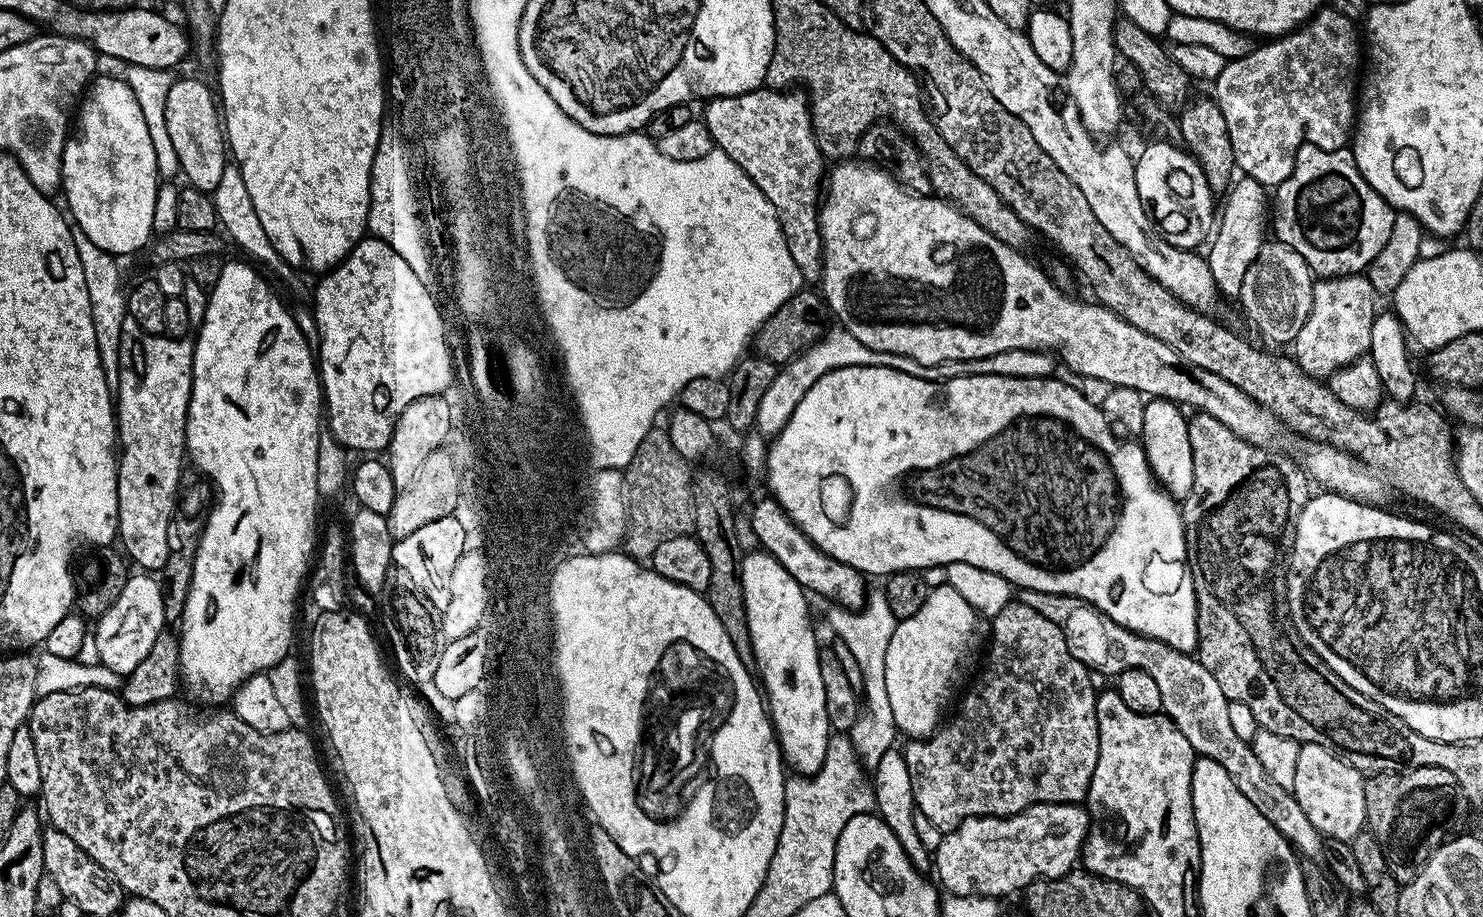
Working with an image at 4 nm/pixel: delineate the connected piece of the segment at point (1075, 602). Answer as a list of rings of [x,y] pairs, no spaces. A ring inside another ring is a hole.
[[[1023,589],[1018,596],[1019,603],[1030,606],[1042,614],[1042,618],[1050,618],[1054,626],[1062,630],[1066,638],[1066,646],[1078,662],[1082,662],[1093,673],[1115,678],[1122,670],[1146,670],[1150,678],[1162,693],[1164,708],[1180,708],[1180,712],[1171,713],[1170,718],[1186,734],[1186,742],[1190,742],[1197,756],[1214,758],[1230,778],[1234,778],[1234,786],[1250,798],[1250,802],[1282,834],[1301,857],[1320,858],[1324,854],[1325,839],[1319,830],[1306,818],[1302,806],[1298,806],[1291,791],[1278,782],[1274,782],[1262,770],[1262,762],[1252,753],[1252,745],[1238,738],[1229,719],[1229,701],[1226,694],[1218,687],[1218,681],[1210,675],[1210,670],[1202,666],[1195,655],[1179,652],[1166,646],[1160,640],[1152,640],[1149,636],[1139,636],[1126,626],[1118,626],[1106,614],[1102,614],[1093,604],[1079,600],[1066,594],[1046,594],[1038,590]]]

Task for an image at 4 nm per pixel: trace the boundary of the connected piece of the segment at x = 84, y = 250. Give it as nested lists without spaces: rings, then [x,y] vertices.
[[[74,222],[69,223],[68,229],[78,254],[78,262],[82,262],[82,274],[86,278],[86,294],[90,294],[90,314],[94,318],[94,338],[98,342],[98,358],[102,362],[102,370],[106,374],[109,388],[118,386],[120,373],[120,347],[122,346],[122,322],[128,319],[128,298],[126,283],[120,277],[121,261],[102,250],[86,235],[86,230]]]

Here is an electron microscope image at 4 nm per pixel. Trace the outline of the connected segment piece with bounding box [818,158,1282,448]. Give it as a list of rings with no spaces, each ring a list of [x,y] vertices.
[[[845,158],[833,168],[836,169],[833,172],[831,169],[827,173],[826,191],[823,193],[820,206],[820,237],[824,247],[824,265],[820,271],[818,284],[819,287],[824,287],[822,299],[827,311],[831,315],[833,312],[840,319],[837,320],[839,327],[854,334],[854,338],[858,338],[858,342],[862,342],[864,348],[914,358],[914,362],[922,362],[926,366],[934,366],[951,360],[981,360],[987,356],[1002,354],[1006,350],[1051,350],[1053,353],[1060,352],[1059,363],[1063,367],[1065,364],[1070,371],[1077,372],[1077,377],[1102,378],[1103,381],[1115,387],[1129,388],[1139,392],[1145,398],[1173,400],[1174,403],[1181,406],[1189,404],[1196,412],[1205,412],[1218,418],[1218,422],[1222,422],[1224,426],[1234,430],[1234,434],[1238,434],[1244,440],[1249,440],[1251,444],[1272,448],[1274,444],[1272,440],[1278,439],[1280,432],[1282,433],[1280,421],[1275,420],[1265,408],[1255,404],[1246,394],[1242,394],[1242,390],[1238,390],[1238,386],[1230,386],[1230,382],[1226,382],[1226,378],[1218,378],[1218,374],[1210,374],[1210,370],[1193,368],[1185,364],[1184,359],[1173,348],[1166,346],[1166,342],[1158,342],[1158,338],[1150,338],[1150,334],[1146,334],[1146,330],[1138,330],[1138,326],[1130,326],[1130,322],[1126,322],[1118,314],[1105,308],[1103,304],[1099,302],[1083,304],[1080,300],[1071,300],[1058,285],[1052,284],[1051,278],[1046,276],[1038,265],[1031,264],[1023,256],[1025,254],[1023,251],[998,242],[998,238],[994,238],[994,234],[982,230],[982,226],[978,226],[978,222],[971,220],[948,201],[939,199],[935,195],[916,196],[913,192],[905,190],[901,184],[897,184],[892,175],[884,169],[877,168],[875,164],[865,162],[860,158]]]

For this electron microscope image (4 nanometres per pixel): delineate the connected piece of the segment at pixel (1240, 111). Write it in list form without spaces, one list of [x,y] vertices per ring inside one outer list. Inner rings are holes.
[[[1331,6],[1323,7],[1306,24],[1285,36],[1269,39],[1252,52],[1225,63],[1222,74],[1214,81],[1214,99],[1226,118],[1230,130],[1230,146],[1234,150],[1236,167],[1241,173],[1257,179],[1268,190],[1286,182],[1294,170],[1296,152],[1303,144],[1313,144],[1322,150],[1336,152],[1350,140],[1356,120],[1353,98],[1360,62],[1362,42],[1358,40],[1355,21],[1338,13]]]

